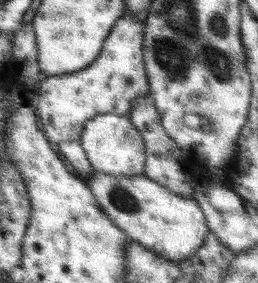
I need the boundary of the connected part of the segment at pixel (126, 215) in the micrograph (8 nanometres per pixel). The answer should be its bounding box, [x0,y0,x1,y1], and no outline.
[88,173,209,261]

